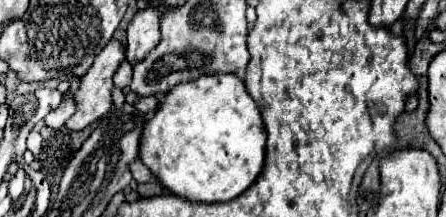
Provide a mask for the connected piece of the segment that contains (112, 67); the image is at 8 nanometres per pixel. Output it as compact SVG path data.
M110 41L102 53L94 59L86 75L80 77L80 89L74 93L76 113L66 121L66 129L82 131L92 121L104 117L112 107L110 91L114 87L112 75L124 59L124 47L118 41Z

